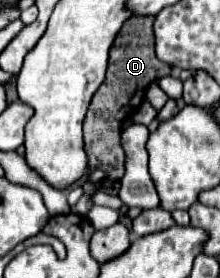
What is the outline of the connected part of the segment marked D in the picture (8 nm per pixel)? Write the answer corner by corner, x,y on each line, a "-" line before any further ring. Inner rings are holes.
133,16
129,22
125,22
121,34
111,48
107,78
101,84
99,94
91,100
83,124
89,166
105,170
109,174
109,180
113,182
121,180
125,170
125,154
121,148
121,122
133,114
133,108
139,108
149,84
157,80
157,76
169,76
173,70
173,66
167,66
155,56
153,20
155,16

